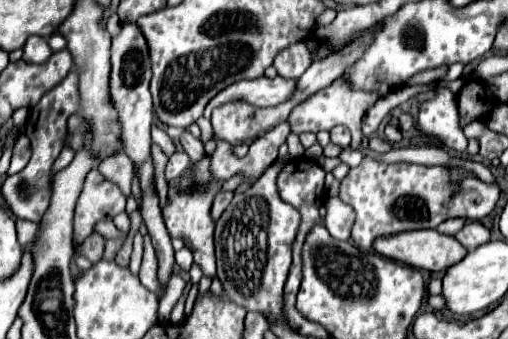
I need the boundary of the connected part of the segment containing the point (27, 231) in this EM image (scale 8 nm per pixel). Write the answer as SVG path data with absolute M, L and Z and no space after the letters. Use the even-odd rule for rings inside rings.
M21 219L17 221L17 237L23 243L23 247L27 247L35 239L37 229L39 229L39 225L35 225L31 221L21 221Z

